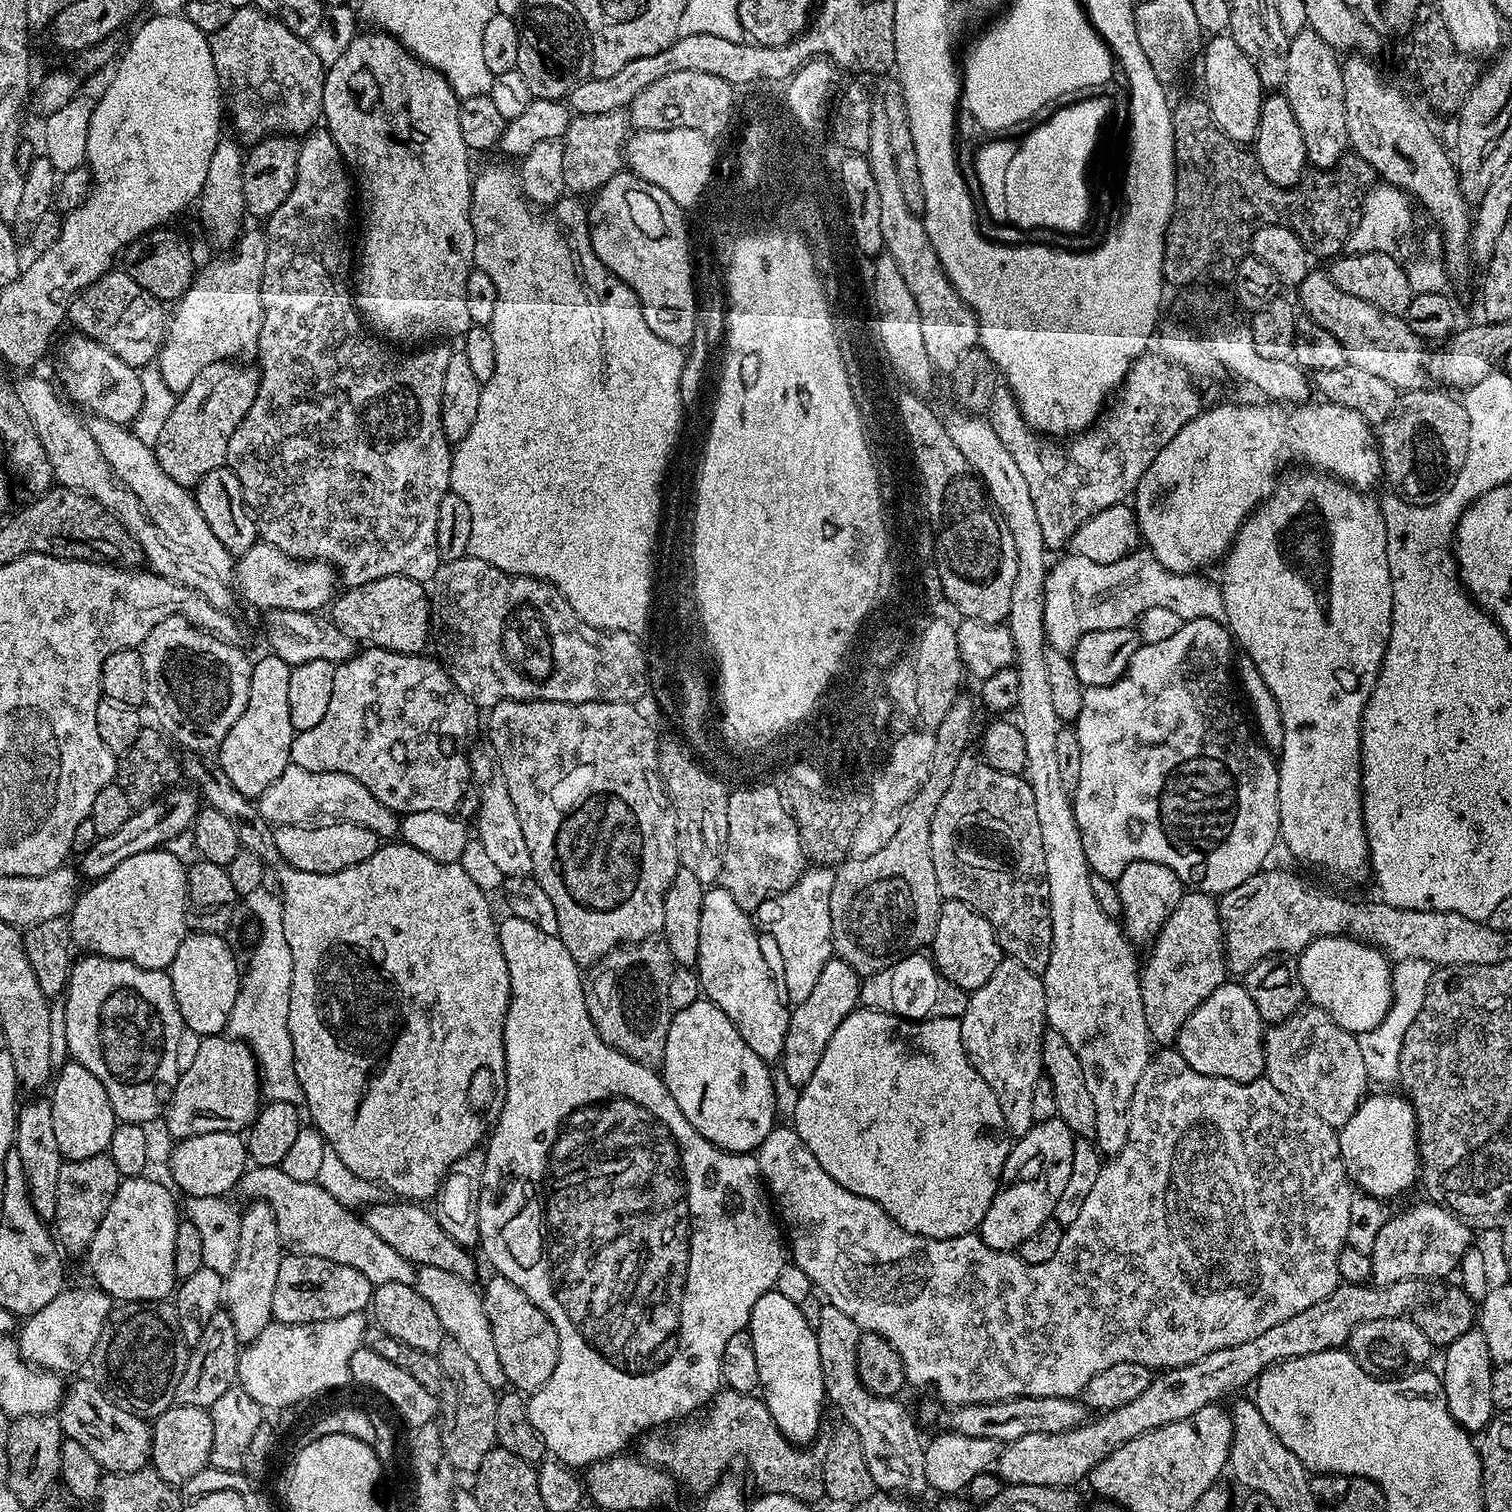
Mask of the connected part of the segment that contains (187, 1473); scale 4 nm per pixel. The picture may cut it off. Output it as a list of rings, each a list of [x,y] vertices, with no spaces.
[[[176,1404],[151,1421],[152,1459],[150,1466],[165,1482],[182,1486],[194,1474],[209,1467],[210,1446],[214,1446],[214,1422],[209,1409]]]

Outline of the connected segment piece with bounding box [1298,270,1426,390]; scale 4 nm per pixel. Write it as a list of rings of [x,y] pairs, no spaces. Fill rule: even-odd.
[[[1309,271],[1308,277],[1298,286],[1298,292],[1300,292],[1298,304],[1303,315],[1309,320],[1318,322],[1322,330],[1330,330],[1330,334],[1334,334],[1336,342],[1342,346],[1342,350],[1346,350],[1348,363],[1359,366],[1361,370],[1367,370],[1369,374],[1375,374],[1378,378],[1383,378],[1386,382],[1390,382],[1390,386],[1398,390],[1420,390],[1425,387],[1426,352],[1420,349],[1421,338],[1418,334],[1414,334],[1414,330],[1403,315],[1384,312],[1378,306],[1342,290],[1333,282],[1327,271]]]

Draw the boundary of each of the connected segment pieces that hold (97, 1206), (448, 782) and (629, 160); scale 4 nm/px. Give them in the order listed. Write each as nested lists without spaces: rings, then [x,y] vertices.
[[[107,1154],[70,1160],[60,1167],[54,1236],[67,1255],[69,1252],[72,1256],[83,1257],[87,1253],[90,1242],[94,1242],[94,1234],[98,1234],[98,1226],[102,1226],[102,1218],[106,1218],[110,1202],[114,1202],[121,1179],[118,1166],[114,1166]]]
[[[368,646],[357,651],[350,659],[341,660],[334,670],[334,694],[330,694],[330,706],[326,710],[325,716],[322,717],[322,722],[318,722],[318,726],[310,726],[310,730],[293,735],[291,763],[296,764],[302,770],[350,774],[350,778],[362,782],[362,786],[366,786],[366,790],[370,790],[374,794],[374,798],[378,798],[378,802],[382,802],[382,806],[386,806],[397,814],[409,812],[455,813],[468,784],[470,788],[470,760],[465,753],[463,756],[460,751],[464,748],[464,740],[471,741],[473,739],[471,736],[476,732],[478,709],[470,698],[466,698],[466,694],[462,694],[462,690],[458,690],[458,686],[450,678],[450,674],[439,659],[427,660],[426,657],[427,655],[424,654],[407,656],[401,652],[391,652],[385,648]]]
[[[636,130],[624,146],[624,159],[634,175],[666,190],[676,204],[688,210],[712,180],[712,171],[716,168],[716,152],[712,144],[713,141],[698,130]]]

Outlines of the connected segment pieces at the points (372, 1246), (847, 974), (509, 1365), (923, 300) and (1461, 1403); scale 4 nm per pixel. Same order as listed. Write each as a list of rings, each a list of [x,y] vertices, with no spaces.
[[[249,1167],[238,1183],[239,1191],[248,1195],[249,1201],[265,1200],[274,1210],[281,1241],[293,1253],[301,1256],[317,1256],[342,1266],[354,1266],[358,1274],[366,1274],[373,1286],[386,1282],[402,1282],[415,1285],[417,1265],[412,1264],[398,1250],[394,1250],[347,1204],[338,1202],[318,1182],[294,1182],[290,1174],[280,1167]]]
[[[833,958],[826,962],[826,966],[822,966],[822,975],[814,985],[810,998],[791,1009],[786,1026],[786,1042],[778,1064],[794,1087],[802,1089],[806,1082],[810,1082],[814,1070],[818,1070],[818,1062],[822,1062],[822,1054],[826,1054],[826,1046],[830,1046],[834,1030],[842,1026],[851,1012],[857,1011],[861,983],[860,973],[853,970],[845,960]]]
[[[499,1274],[493,1277],[488,1285],[483,1285],[482,1295],[486,1306],[486,1318],[490,1320],[490,1330],[494,1334],[494,1347],[498,1350],[498,1362],[502,1362],[505,1381],[513,1389],[524,1394],[531,1394],[548,1381],[550,1374],[554,1374],[554,1366],[558,1362],[558,1350],[560,1349],[558,1330],[554,1330],[550,1318],[546,1318],[544,1311],[534,1306],[534,1302],[526,1298],[522,1289],[514,1286],[514,1282],[510,1282],[505,1276]]]
[[[873,119],[870,130],[870,142],[867,150],[868,165],[874,174],[874,183],[878,186],[875,199],[880,203],[880,236],[884,239],[887,255],[898,262],[898,270],[902,270],[902,278],[906,278],[906,286],[910,286],[910,294],[914,294],[914,302],[918,302],[918,314],[922,318],[922,342],[926,342],[926,354],[930,354],[930,362],[937,373],[951,374],[970,350],[977,347],[980,339],[980,324],[976,320],[972,308],[954,290],[954,286],[944,273],[938,262],[938,254],[930,242],[924,229],[924,221],[919,215],[912,213],[913,205],[902,194],[901,183],[898,182],[897,167],[894,166],[894,154],[890,151],[890,138],[886,134],[883,119]]]
[[[1474,1326],[1462,1338],[1454,1338],[1454,1342],[1443,1349],[1444,1393],[1450,1406],[1450,1414],[1464,1427],[1469,1434],[1483,1433],[1492,1422],[1492,1386],[1490,1383],[1490,1357],[1486,1346],[1486,1334]]]

